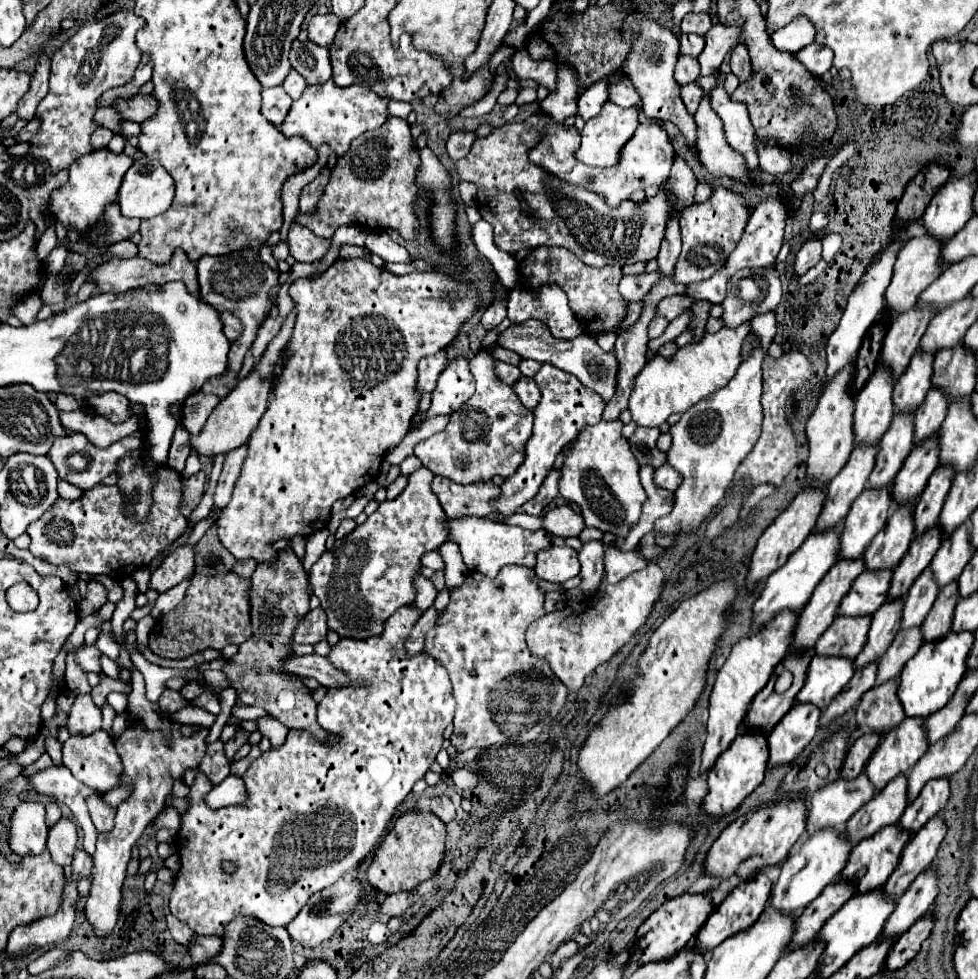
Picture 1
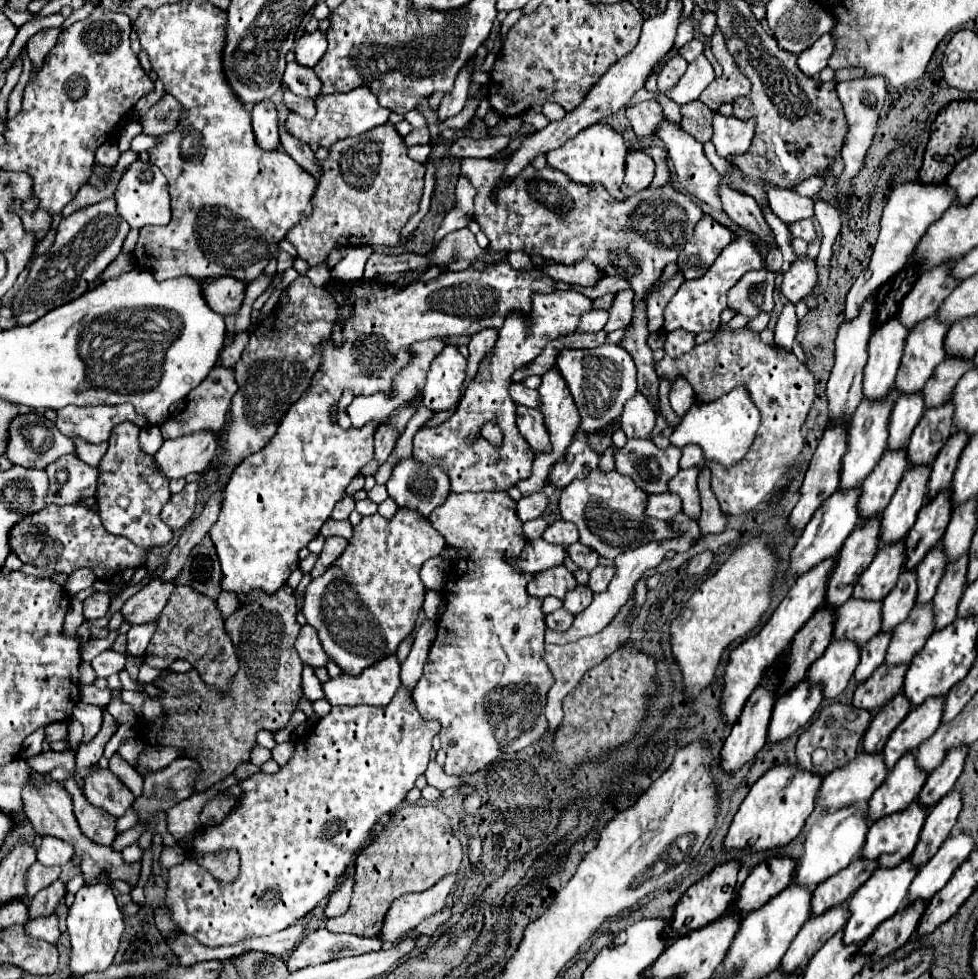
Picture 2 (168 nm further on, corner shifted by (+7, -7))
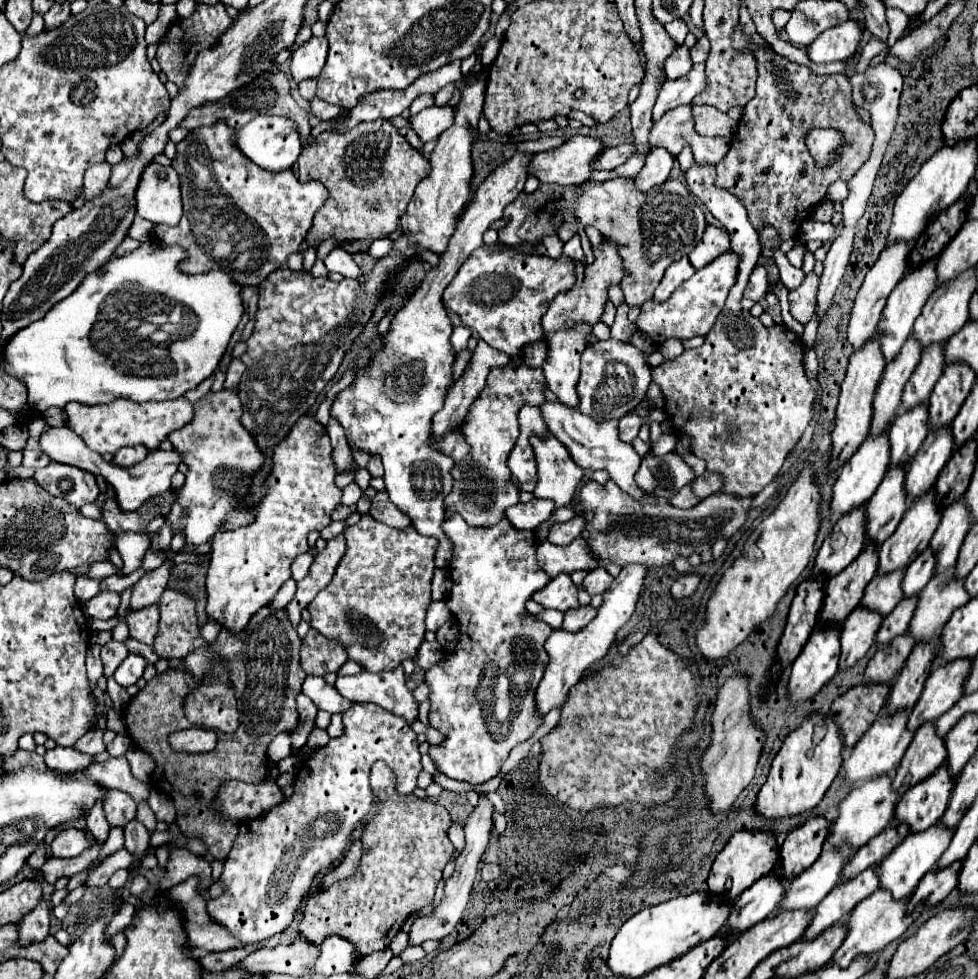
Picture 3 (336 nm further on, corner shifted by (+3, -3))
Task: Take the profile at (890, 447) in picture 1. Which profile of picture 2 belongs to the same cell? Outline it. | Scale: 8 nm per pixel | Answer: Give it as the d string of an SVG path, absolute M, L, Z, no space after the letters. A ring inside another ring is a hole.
M921 392L911 396L899 396L891 408L889 416L889 440L887 440L887 452L903 450L913 434L913 428L921 420L921 414L925 412Z

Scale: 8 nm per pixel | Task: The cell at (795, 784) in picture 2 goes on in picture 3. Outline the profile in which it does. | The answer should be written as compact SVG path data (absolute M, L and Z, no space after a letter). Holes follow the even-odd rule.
M811 712L793 732L789 732L779 754L775 756L767 782L763 784L757 798L757 812L767 818L781 818L781 816L797 816L801 812L815 808L841 768L843 762L841 752L843 752L843 738L839 726L829 718L829 714ZM817 722L827 722L827 734L819 744L813 744L811 734Z

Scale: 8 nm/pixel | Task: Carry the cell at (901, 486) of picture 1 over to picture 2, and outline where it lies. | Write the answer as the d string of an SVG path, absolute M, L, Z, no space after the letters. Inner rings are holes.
M947 402L937 410L927 410L913 430L913 436L907 444L907 464L909 466L925 466L933 464L941 446L951 436L951 418L953 418L953 404Z

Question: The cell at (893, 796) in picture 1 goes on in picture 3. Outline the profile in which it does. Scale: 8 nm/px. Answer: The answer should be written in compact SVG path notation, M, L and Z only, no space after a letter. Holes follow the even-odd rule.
M927 722L915 732L913 742L909 744L901 760L901 766L893 780L893 788L897 790L899 796L913 784L933 774L947 758L945 740L937 738L937 730L933 730L933 726L935 722Z

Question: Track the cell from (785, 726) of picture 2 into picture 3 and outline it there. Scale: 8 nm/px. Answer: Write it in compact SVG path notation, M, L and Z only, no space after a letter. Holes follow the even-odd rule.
M815 626L815 630L811 632L807 644L803 646L801 654L795 658L793 662L793 672L791 672L791 680L789 680L789 698L791 702L803 702L803 700L811 700L837 672L837 662L839 662L839 634L841 634L841 626Z

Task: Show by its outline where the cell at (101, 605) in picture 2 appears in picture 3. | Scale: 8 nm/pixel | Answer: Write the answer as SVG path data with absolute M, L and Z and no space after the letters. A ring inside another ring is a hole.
M99 592L91 600L85 602L83 610L89 618L99 618L99 620L109 620L117 614L121 596L117 592Z

